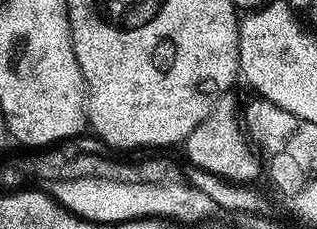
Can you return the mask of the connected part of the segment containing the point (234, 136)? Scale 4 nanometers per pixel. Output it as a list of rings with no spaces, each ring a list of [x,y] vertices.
[[[232,93],[224,94],[211,108],[211,112],[194,128],[184,140],[183,149],[188,165],[198,166],[217,177],[236,184],[253,184],[257,173],[262,173],[263,166],[255,153],[254,147],[243,133],[243,122],[239,117],[239,102]]]

